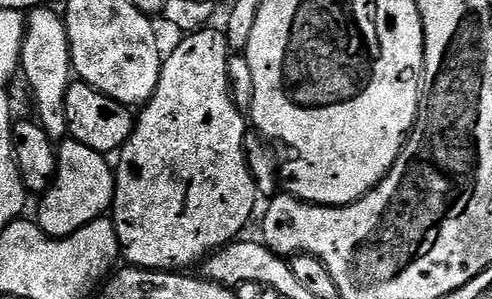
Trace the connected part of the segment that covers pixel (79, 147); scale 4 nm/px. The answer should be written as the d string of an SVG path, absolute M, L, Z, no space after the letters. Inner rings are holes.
M66 137L57 146L56 173L52 184L39 198L37 225L49 238L70 236L84 225L105 216L111 210L115 192L115 170L107 156Z

